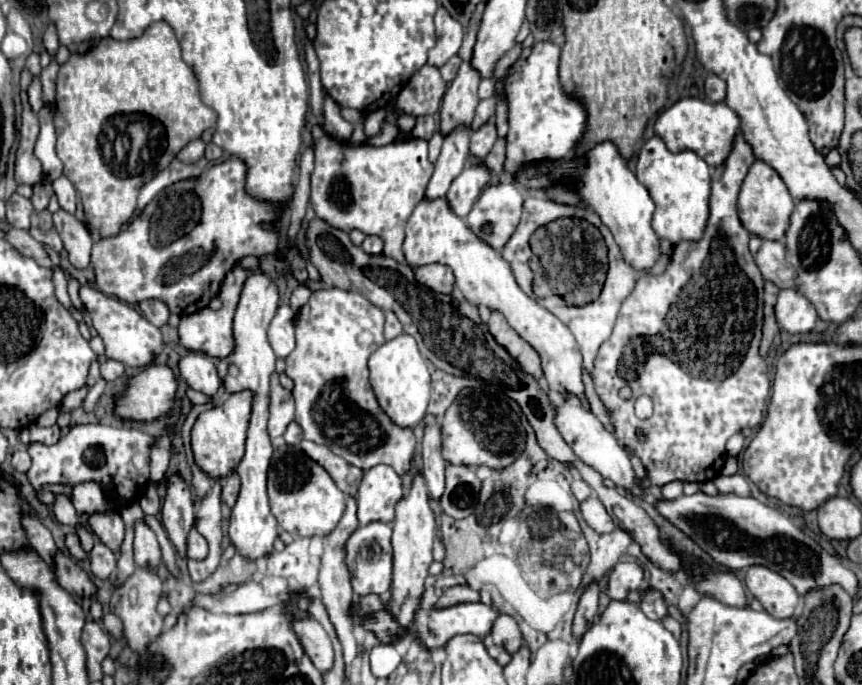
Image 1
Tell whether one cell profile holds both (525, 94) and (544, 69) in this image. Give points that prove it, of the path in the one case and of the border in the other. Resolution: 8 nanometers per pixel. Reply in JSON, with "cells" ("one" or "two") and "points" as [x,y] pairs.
{"cells":"one","points":[[522,93],[539,62]]}

